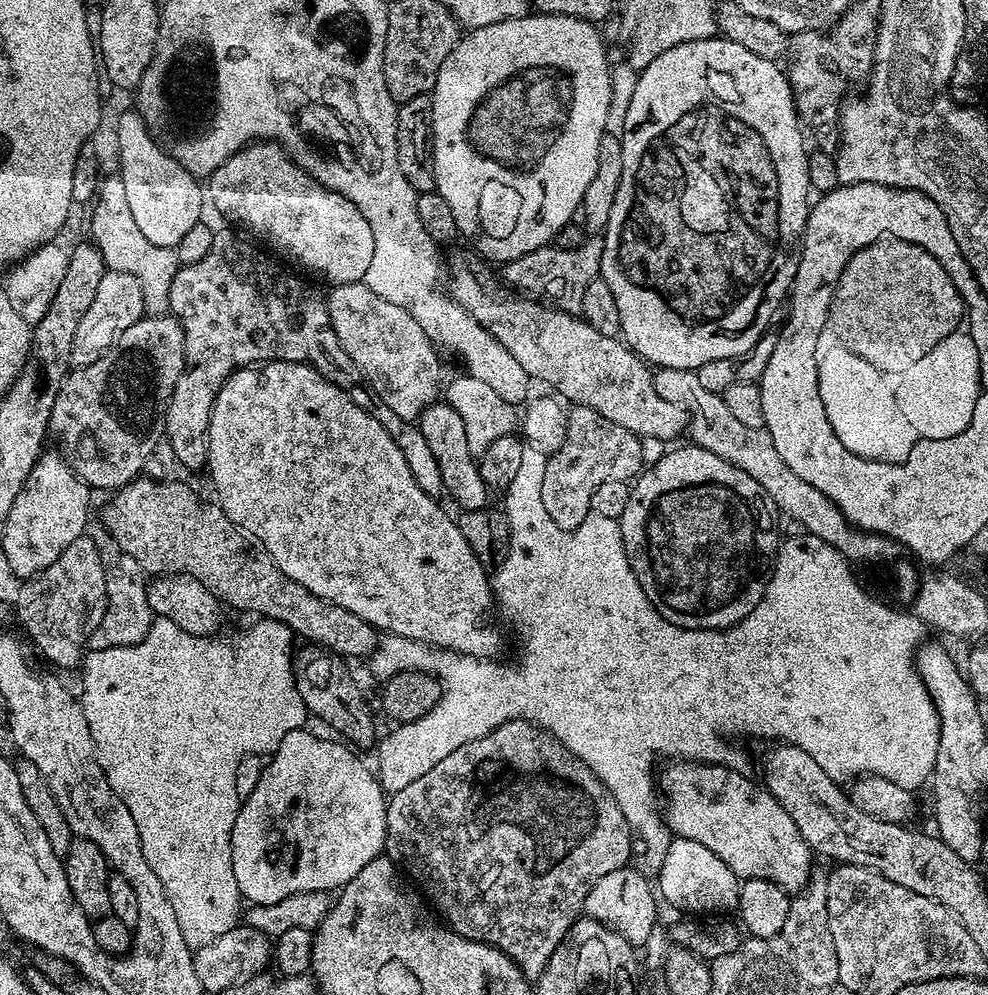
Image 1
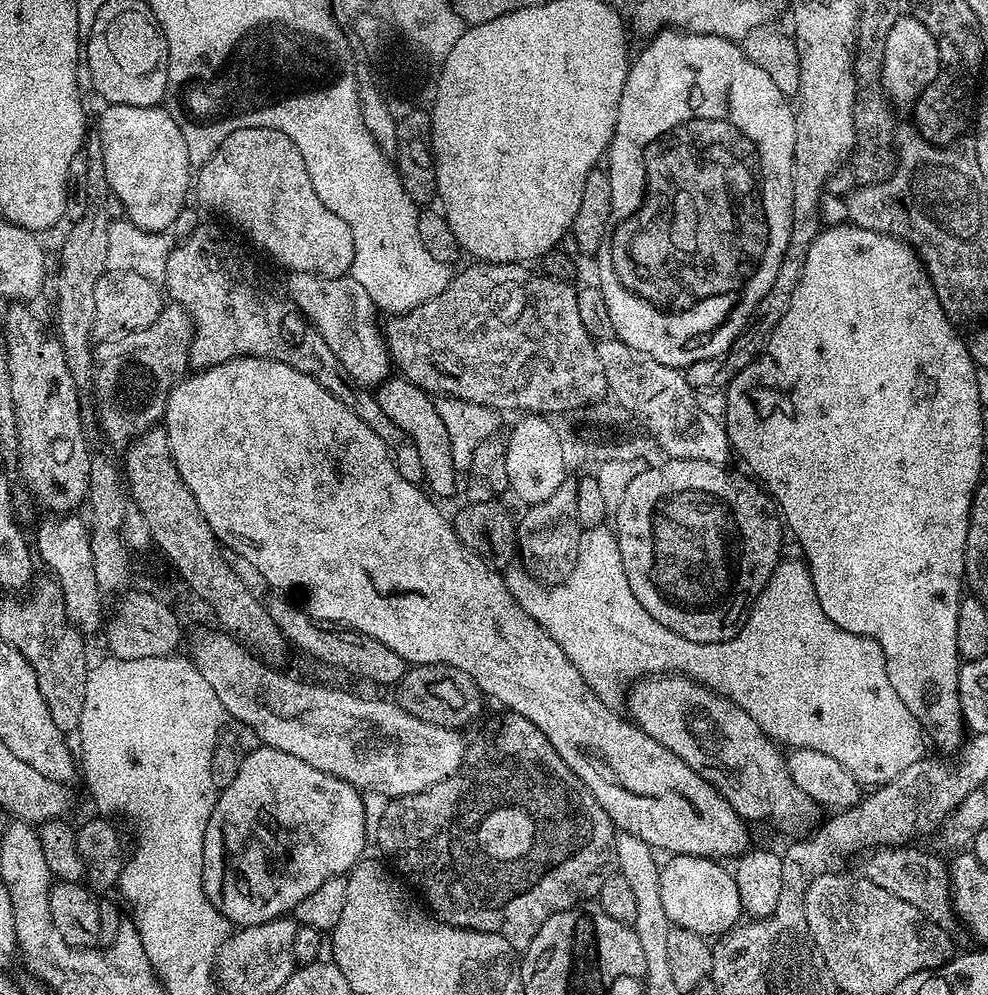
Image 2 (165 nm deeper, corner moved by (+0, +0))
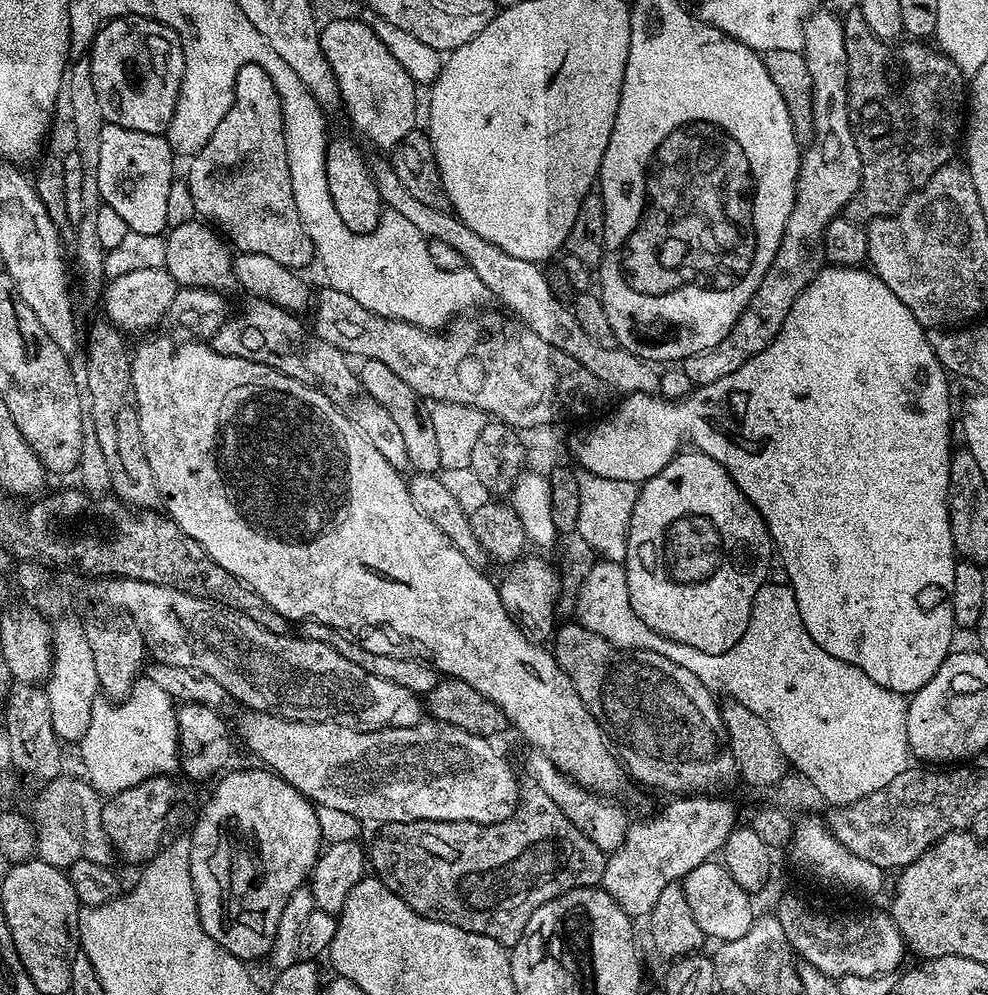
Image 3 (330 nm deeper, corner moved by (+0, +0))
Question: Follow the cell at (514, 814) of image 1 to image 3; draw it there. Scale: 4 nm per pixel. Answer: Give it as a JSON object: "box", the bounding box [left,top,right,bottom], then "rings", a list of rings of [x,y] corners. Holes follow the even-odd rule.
{"box":[370,786,606,946],"rings":[[[537,786],[530,788],[529,792],[527,789],[521,795],[515,814],[506,818],[501,824],[475,824],[465,820],[419,820],[418,822],[390,822],[379,825],[375,829],[376,837],[372,840],[372,848],[370,844],[371,871],[377,880],[381,880],[390,890],[394,890],[394,894],[398,894],[398,898],[402,898],[402,902],[406,902],[406,906],[410,906],[426,918],[446,922],[450,926],[458,926],[462,930],[470,930],[474,934],[482,934],[486,938],[494,938],[499,944],[505,946],[517,944],[522,938],[522,934],[526,930],[526,922],[530,922],[534,910],[538,910],[546,902],[575,888],[591,888],[599,885],[604,879],[604,861],[606,859],[606,853],[575,828],[573,822],[570,822],[570,819],[562,814],[562,810],[550,800],[549,795]]]}

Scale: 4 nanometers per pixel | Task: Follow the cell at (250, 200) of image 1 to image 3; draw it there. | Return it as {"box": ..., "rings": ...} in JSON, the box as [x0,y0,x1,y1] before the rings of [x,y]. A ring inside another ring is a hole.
{"box":[188,64,313,270],"rings":[[[247,64],[238,70],[234,102],[230,110],[226,110],[226,118],[218,122],[206,146],[191,157],[189,164],[192,165],[188,168],[188,196],[196,207],[195,215],[219,229],[233,249],[266,254],[266,258],[274,258],[274,262],[293,270],[304,270],[300,268],[313,263],[312,243],[302,226],[302,218],[298,218],[298,206],[294,206],[290,166],[286,162],[284,115],[278,90],[274,90],[274,82],[262,66]]]}

